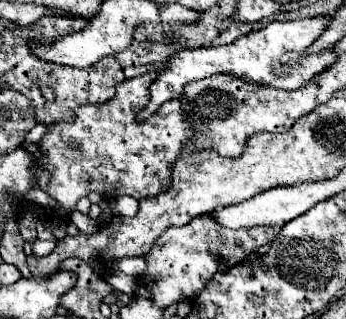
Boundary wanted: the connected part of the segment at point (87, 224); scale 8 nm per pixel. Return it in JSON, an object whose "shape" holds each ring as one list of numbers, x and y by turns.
{"shape":[[73,210,73,214,71,214,71,222,73,222,81,232,85,232,85,234,93,234,93,232,97,230,97,226,99,226,93,218,81,214,79,210]]}

